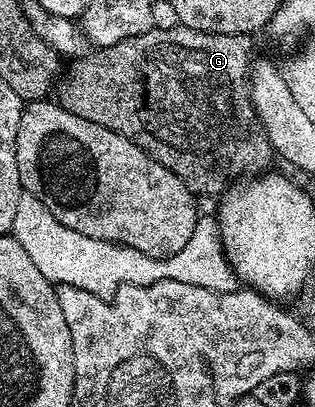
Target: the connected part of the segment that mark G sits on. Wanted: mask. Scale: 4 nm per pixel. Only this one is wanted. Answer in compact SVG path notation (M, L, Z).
M180 26L171 30L152 27L148 32L115 42L115 46L97 48L88 56L76 57L70 68L68 65L67 74L60 77L55 96L62 108L135 142L135 146L155 158L155 162L167 166L198 197L217 198L238 180L264 173L275 160L273 147L253 105L251 57L254 53L249 40L252 39L248 35L216 36Z

